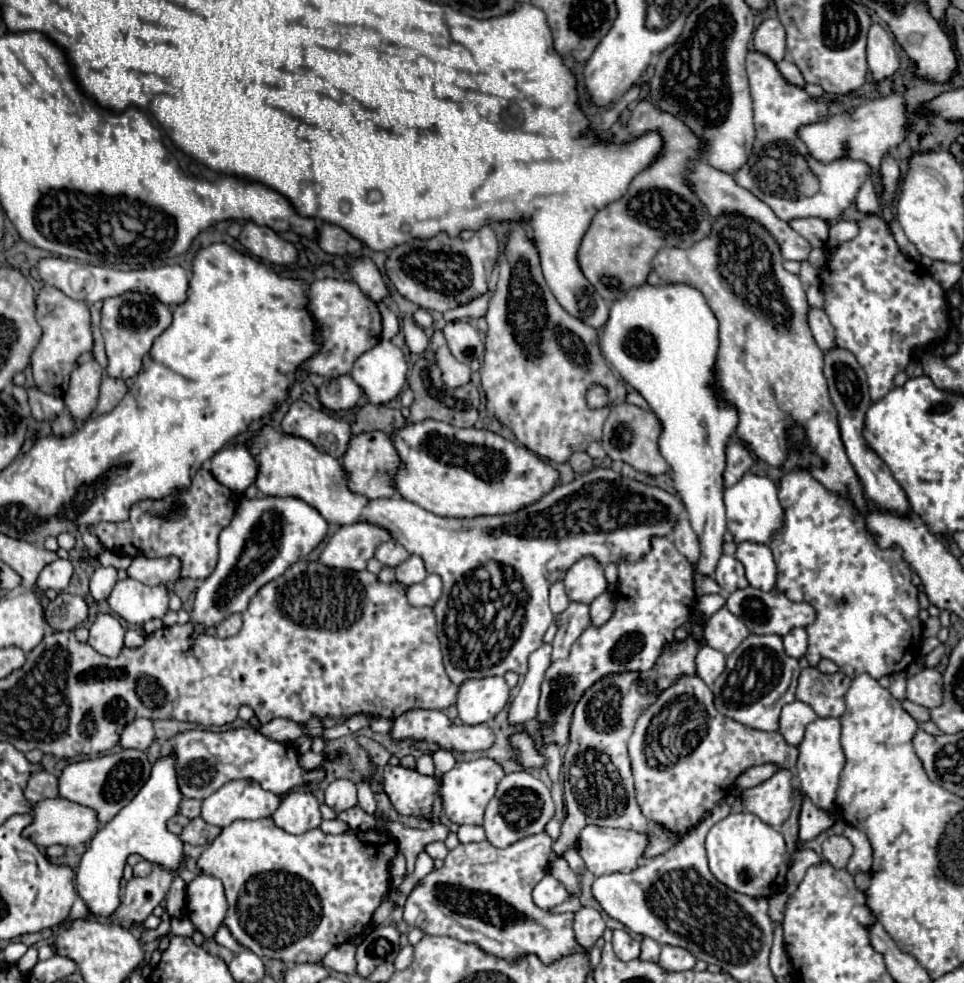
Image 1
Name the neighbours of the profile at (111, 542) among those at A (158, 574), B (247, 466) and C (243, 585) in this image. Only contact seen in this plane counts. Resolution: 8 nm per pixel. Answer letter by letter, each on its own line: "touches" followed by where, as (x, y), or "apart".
A: touches (162, 557)
B: touches (221, 483)
C: touches (217, 541)

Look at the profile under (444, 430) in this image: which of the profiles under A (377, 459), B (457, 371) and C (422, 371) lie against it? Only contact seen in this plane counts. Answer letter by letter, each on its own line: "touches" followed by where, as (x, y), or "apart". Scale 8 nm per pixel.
A: touches (399, 466)
B: apart
C: touches (440, 421)

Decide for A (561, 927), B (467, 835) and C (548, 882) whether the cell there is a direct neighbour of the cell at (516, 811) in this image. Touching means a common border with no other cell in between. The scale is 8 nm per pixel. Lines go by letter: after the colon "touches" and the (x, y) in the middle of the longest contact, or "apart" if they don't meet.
A: touches (513, 842)
B: touches (483, 831)
C: apart

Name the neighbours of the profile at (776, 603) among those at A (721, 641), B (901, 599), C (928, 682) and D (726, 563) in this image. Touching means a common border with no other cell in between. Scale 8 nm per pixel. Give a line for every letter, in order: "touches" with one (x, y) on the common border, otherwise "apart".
A: touches (738, 618)
B: touches (799, 601)
C: apart
D: touches (736, 590)

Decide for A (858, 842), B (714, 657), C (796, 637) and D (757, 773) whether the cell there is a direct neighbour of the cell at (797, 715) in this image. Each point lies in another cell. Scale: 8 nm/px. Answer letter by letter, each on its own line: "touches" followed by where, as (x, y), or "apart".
A: apart
B: apart
C: apart
D: apart

